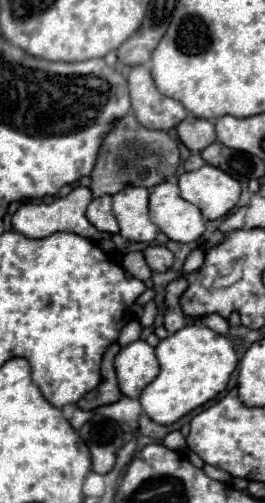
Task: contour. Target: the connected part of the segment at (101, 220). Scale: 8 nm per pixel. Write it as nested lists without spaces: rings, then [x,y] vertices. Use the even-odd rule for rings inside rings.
[[[101,196],[101,198],[91,200],[91,204],[87,208],[87,216],[89,216],[89,222],[101,232],[111,232],[111,234],[119,232],[117,220],[111,212],[111,198],[109,196]]]

